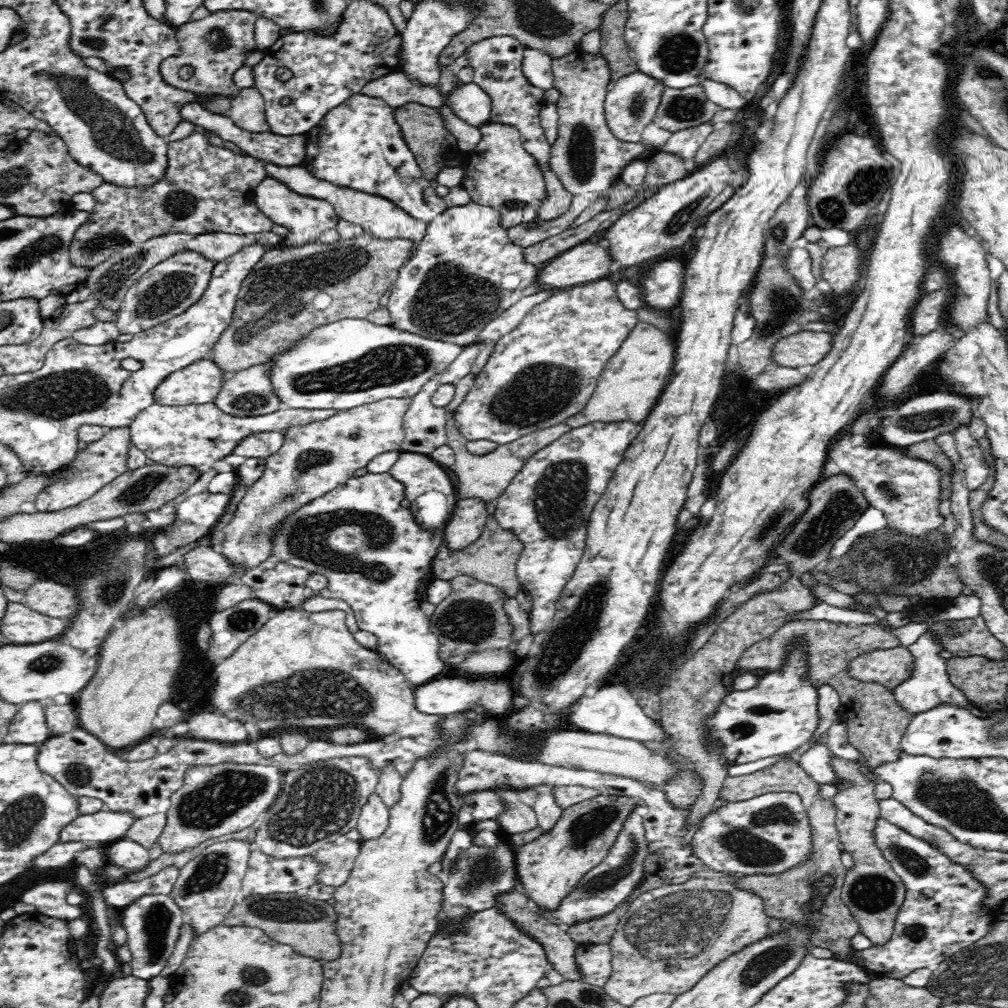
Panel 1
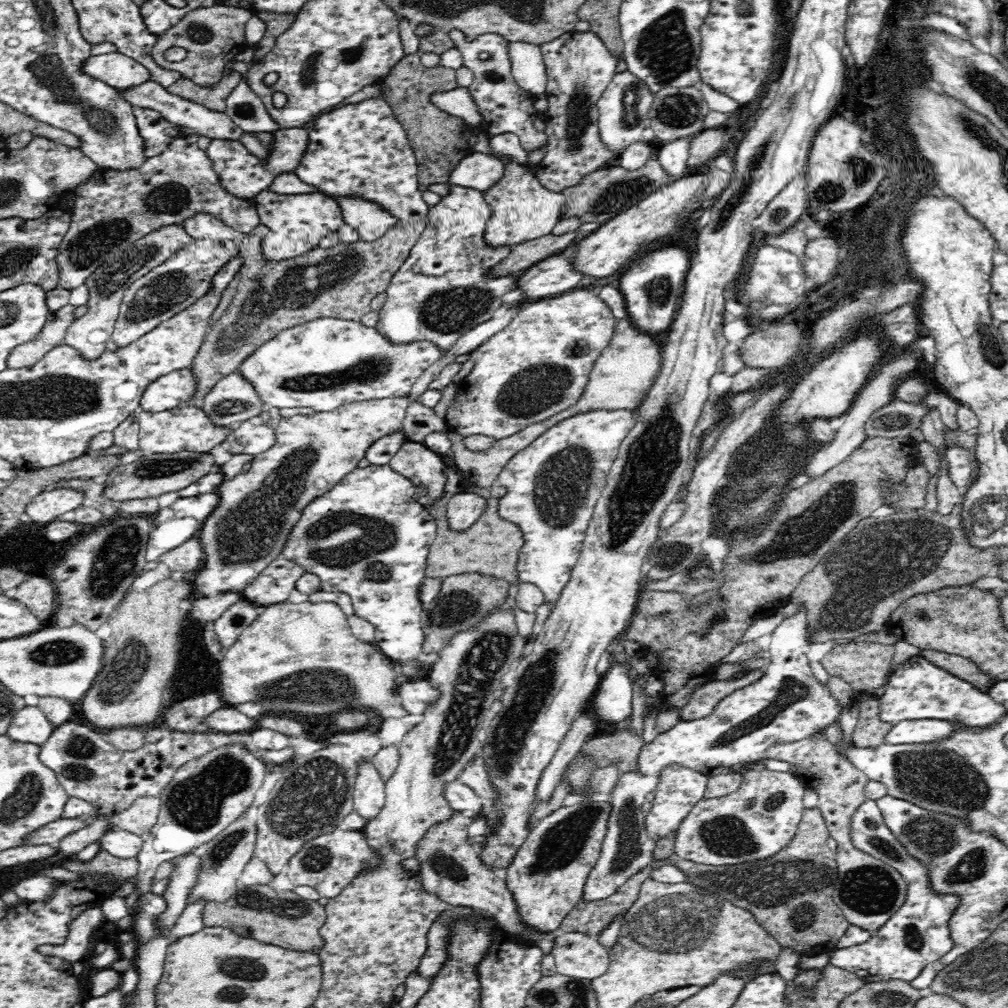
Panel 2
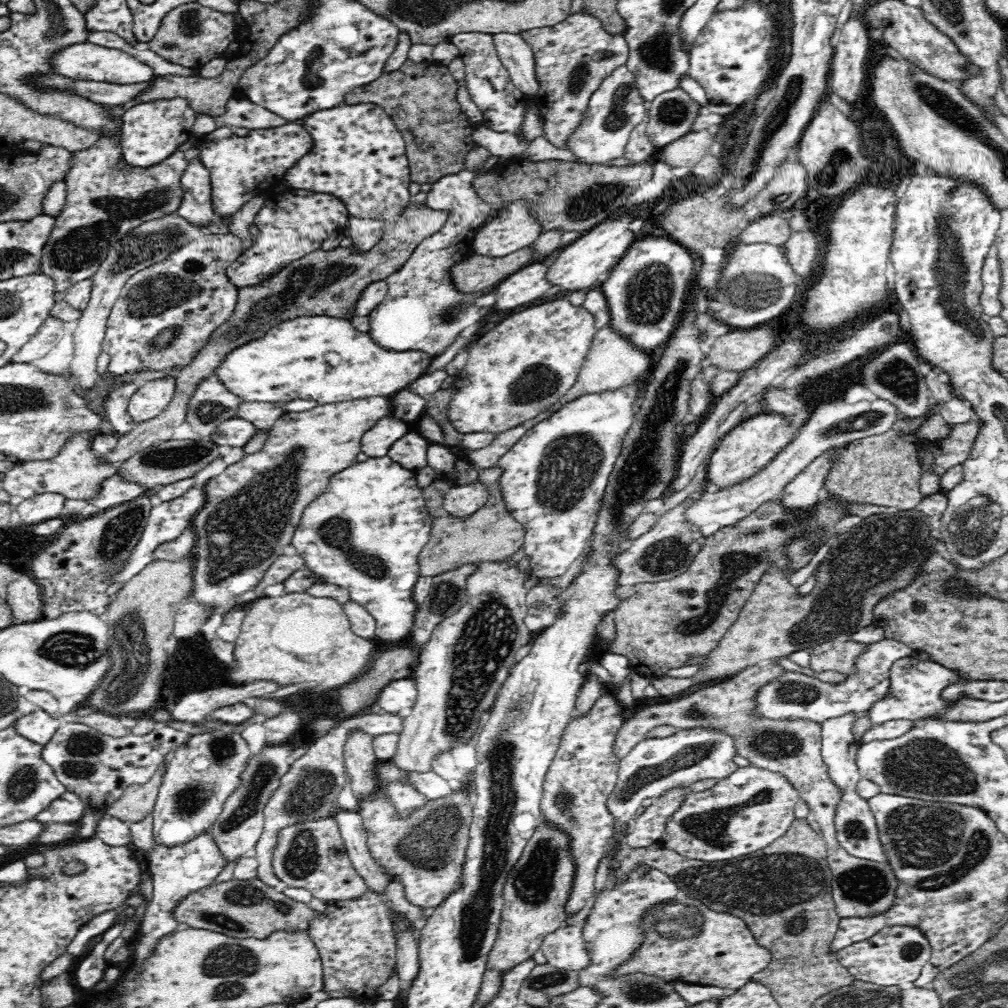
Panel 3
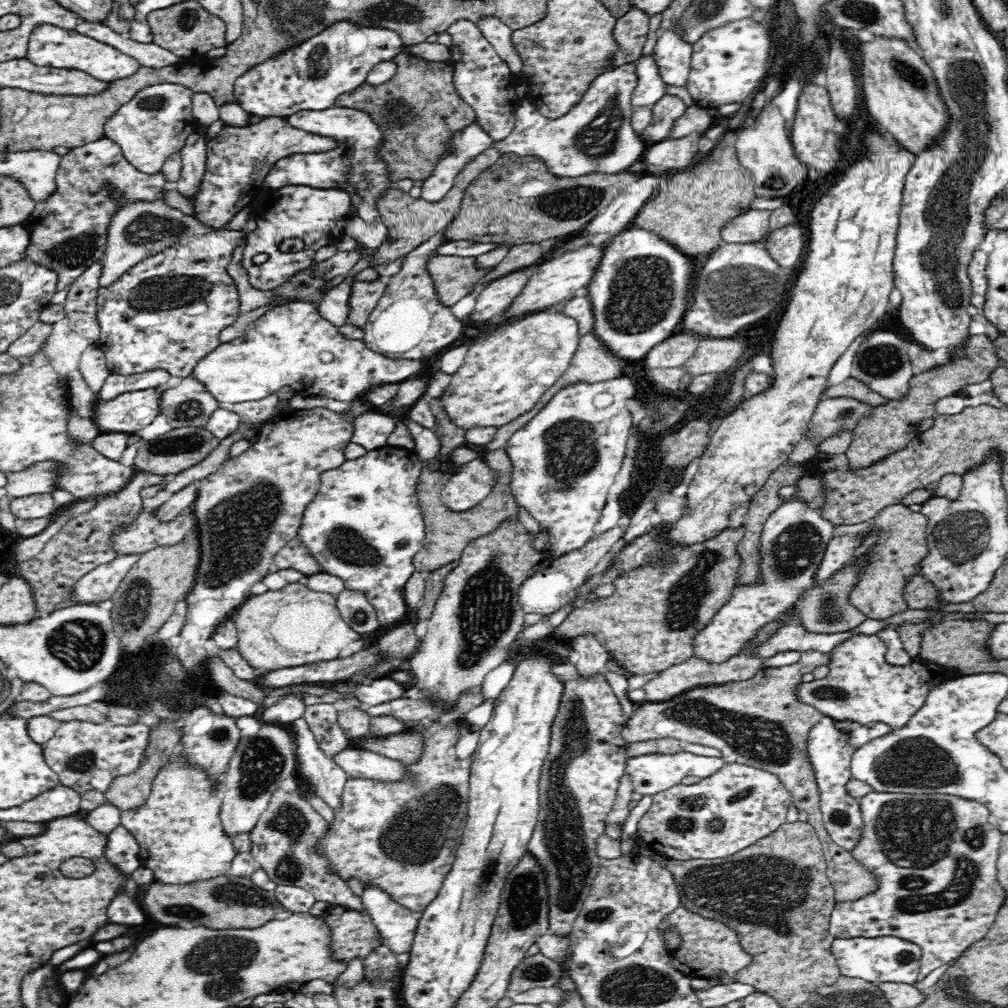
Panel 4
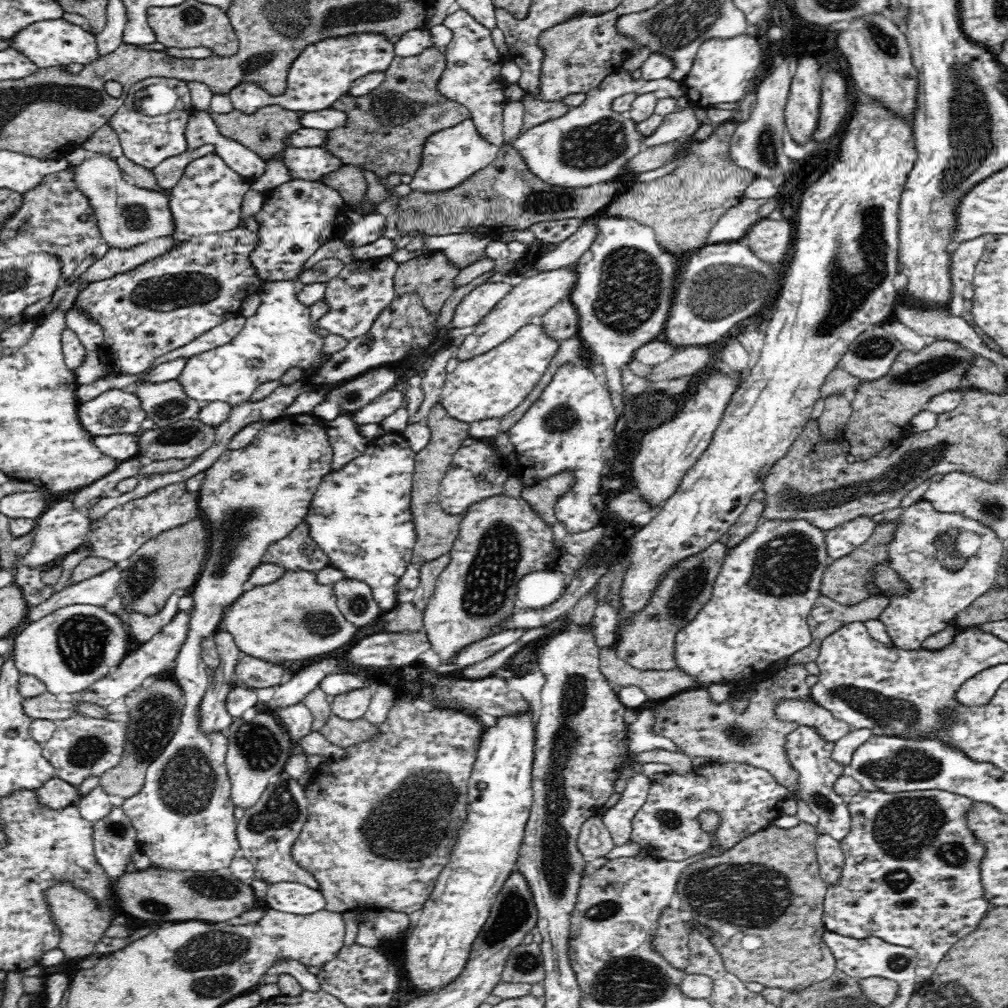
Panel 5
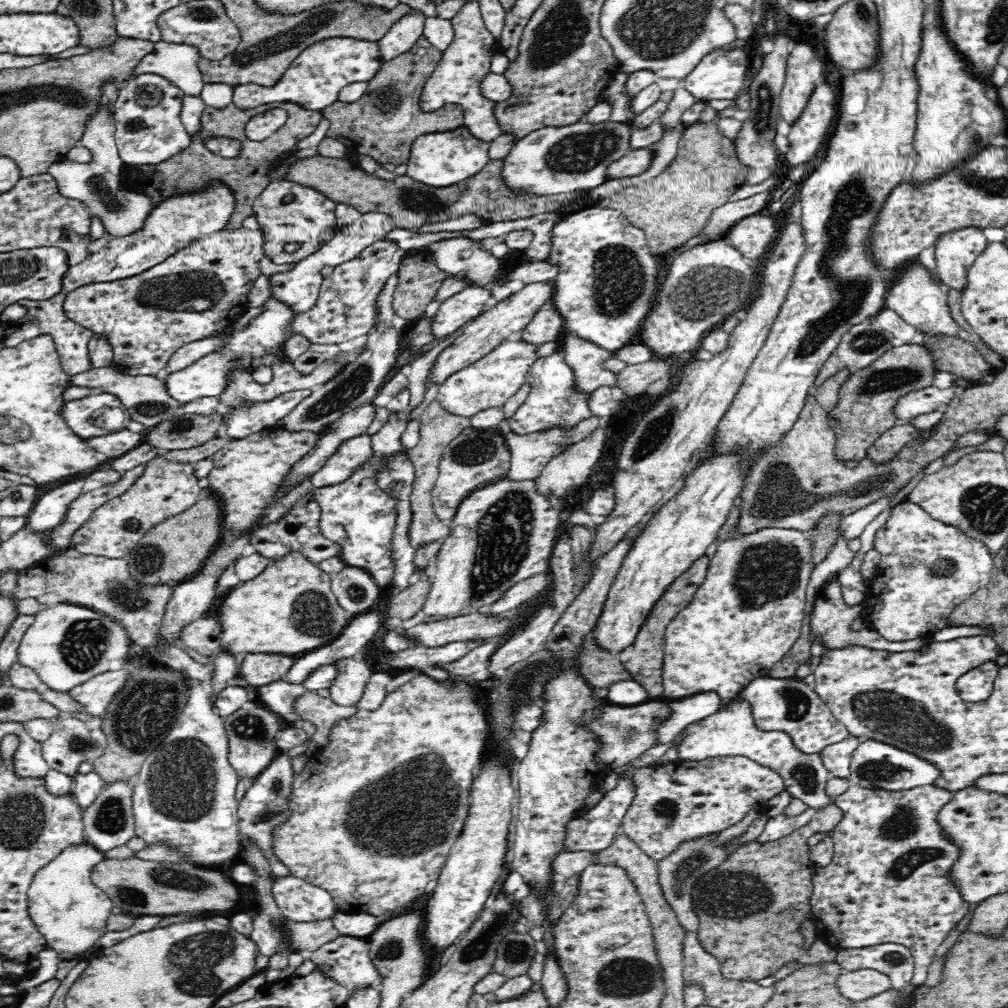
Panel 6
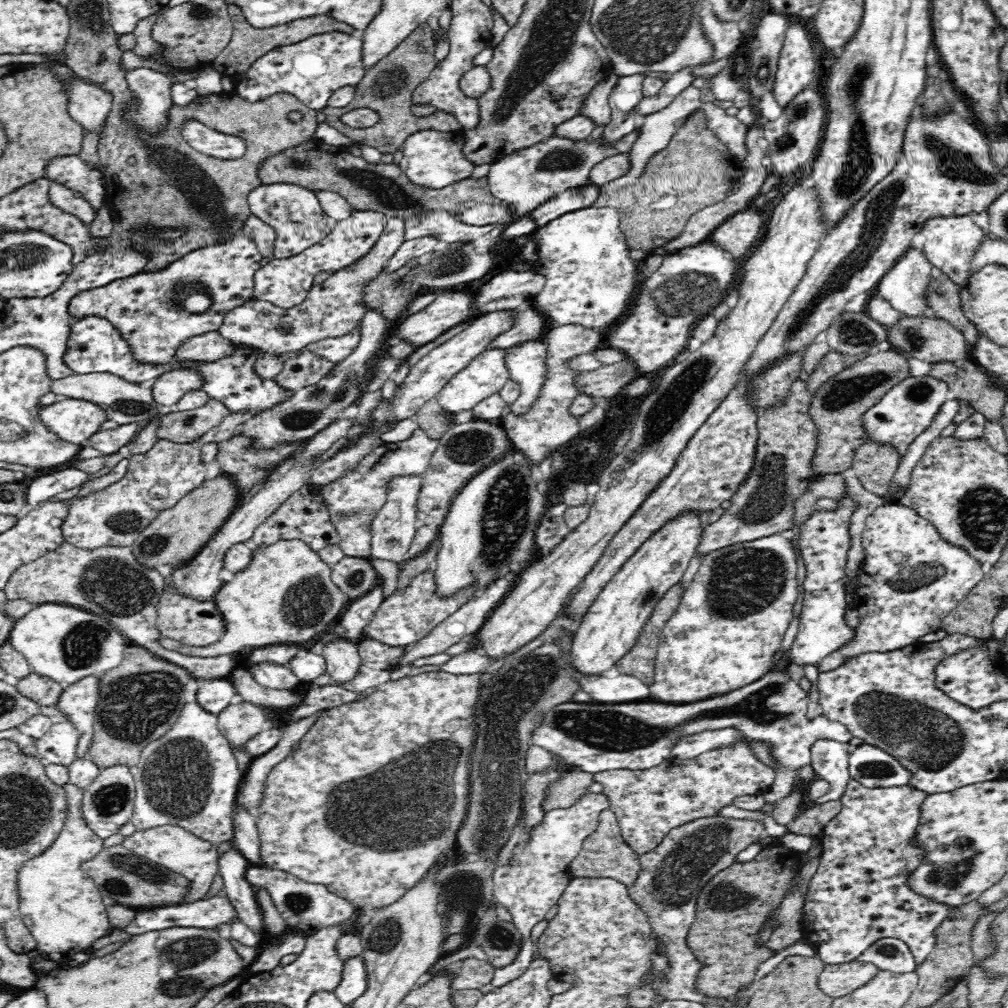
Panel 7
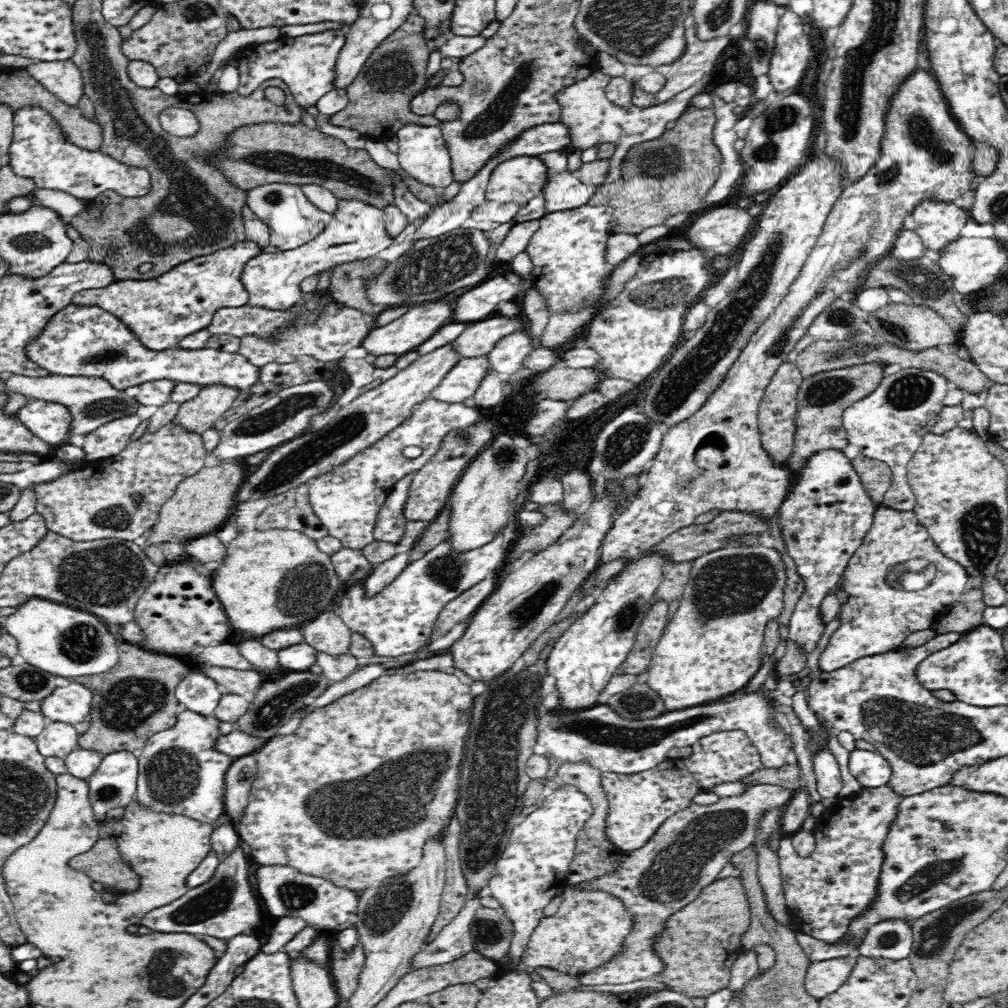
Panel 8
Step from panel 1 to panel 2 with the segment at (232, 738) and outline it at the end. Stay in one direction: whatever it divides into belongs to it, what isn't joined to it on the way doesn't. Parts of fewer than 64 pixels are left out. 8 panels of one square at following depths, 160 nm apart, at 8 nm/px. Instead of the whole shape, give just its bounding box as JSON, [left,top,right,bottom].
[202,706,257,733]

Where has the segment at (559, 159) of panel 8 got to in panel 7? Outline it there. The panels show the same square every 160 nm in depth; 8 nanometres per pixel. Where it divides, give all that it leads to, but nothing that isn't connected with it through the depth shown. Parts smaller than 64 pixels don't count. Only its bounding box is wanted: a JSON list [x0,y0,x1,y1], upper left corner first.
[526,184,600,229]

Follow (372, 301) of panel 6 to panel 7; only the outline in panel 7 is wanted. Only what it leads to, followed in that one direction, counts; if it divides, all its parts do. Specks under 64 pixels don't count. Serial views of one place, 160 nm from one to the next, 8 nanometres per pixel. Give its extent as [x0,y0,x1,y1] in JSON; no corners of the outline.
[218,217,404,355]

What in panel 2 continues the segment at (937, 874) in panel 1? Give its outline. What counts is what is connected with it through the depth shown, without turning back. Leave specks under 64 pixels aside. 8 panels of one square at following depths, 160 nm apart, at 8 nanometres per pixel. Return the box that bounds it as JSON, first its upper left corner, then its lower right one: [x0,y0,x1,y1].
[829,800,960,983]

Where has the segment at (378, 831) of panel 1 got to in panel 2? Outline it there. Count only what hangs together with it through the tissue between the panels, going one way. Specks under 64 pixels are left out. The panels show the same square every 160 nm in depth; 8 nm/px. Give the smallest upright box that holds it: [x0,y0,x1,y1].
[353,762,385,822]

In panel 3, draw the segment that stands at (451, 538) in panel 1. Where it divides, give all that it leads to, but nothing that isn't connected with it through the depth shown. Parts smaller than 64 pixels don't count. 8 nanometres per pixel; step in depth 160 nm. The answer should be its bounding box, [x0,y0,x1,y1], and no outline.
[443,480,488,517]

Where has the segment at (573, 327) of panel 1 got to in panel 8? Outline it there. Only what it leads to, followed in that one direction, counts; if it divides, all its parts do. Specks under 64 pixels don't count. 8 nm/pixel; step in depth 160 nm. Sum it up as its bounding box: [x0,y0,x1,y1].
[430,355,492,404]

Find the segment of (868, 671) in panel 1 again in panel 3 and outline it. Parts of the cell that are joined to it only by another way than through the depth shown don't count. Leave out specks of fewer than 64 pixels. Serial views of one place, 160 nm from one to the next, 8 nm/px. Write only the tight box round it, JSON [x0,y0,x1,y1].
[810,640,869,676]

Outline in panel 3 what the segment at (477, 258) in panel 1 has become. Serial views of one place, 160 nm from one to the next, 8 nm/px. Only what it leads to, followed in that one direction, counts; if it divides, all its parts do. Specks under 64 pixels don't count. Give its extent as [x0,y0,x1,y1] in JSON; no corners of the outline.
[369,174,493,358]

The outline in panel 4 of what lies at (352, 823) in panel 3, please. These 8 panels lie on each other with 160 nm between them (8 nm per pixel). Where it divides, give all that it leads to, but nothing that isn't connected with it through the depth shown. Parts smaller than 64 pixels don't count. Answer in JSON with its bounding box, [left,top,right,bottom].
[294,718,422,954]

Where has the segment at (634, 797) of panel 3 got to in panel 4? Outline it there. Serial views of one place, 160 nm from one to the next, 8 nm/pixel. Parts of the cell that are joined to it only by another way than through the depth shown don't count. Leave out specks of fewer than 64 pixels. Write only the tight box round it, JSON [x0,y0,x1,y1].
[624,747,725,797]

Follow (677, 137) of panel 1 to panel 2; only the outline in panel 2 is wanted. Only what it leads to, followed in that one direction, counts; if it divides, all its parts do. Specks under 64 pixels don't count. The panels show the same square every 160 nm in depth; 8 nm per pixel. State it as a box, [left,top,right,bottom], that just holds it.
[657,135,695,181]

